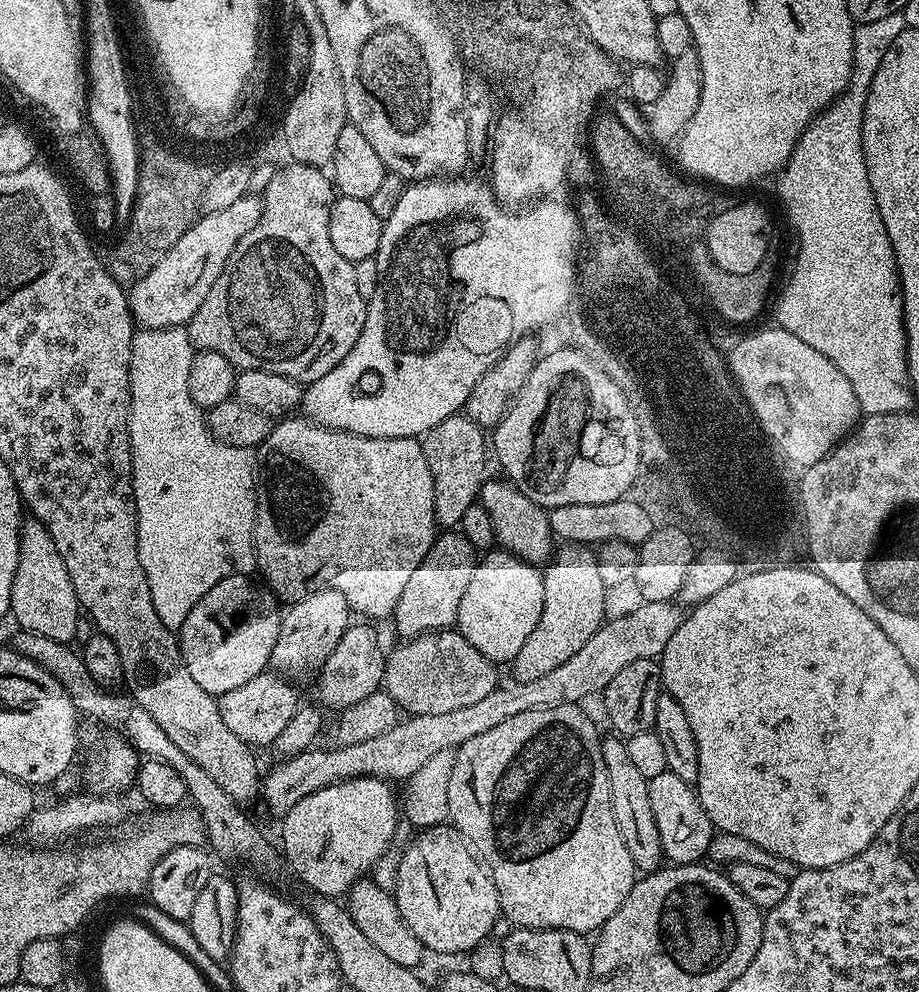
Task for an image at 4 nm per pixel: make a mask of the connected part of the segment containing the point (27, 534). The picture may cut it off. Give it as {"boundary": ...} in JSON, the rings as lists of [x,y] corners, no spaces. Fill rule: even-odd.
{"boundary":[[[28,518],[20,526],[20,553],[18,570],[14,574],[14,586],[10,594],[11,619],[20,623],[25,632],[42,634],[63,644],[75,641],[76,621],[81,617],[80,599],[74,594],[74,582],[66,574],[66,562],[54,546],[54,538],[34,518]]]}

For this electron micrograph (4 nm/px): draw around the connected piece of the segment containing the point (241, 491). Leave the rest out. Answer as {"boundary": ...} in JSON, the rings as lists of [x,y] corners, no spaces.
{"boundary":[[[140,328],[132,337],[132,357],[130,358],[130,410],[128,411],[128,441],[132,444],[132,493],[136,499],[136,529],[138,530],[138,558],[142,562],[142,570],[146,574],[146,582],[150,582],[150,598],[154,598],[154,610],[158,610],[158,618],[166,627],[179,630],[182,622],[186,622],[186,614],[194,610],[194,606],[222,578],[243,576],[245,572],[256,568],[256,542],[252,535],[256,529],[256,457],[253,449],[239,448],[217,440],[208,431],[205,409],[198,407],[194,398],[188,393],[188,375],[194,349],[187,331],[179,328]]]}

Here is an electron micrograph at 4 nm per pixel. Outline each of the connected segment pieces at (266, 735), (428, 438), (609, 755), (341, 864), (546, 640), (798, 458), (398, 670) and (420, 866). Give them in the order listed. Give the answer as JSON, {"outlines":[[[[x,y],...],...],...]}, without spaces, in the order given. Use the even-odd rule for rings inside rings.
{"outlines":[[[[265,670],[255,676],[246,686],[238,686],[238,690],[230,690],[224,696],[219,697],[220,713],[222,722],[233,734],[238,734],[245,744],[275,745],[278,733],[294,718],[296,709],[302,703],[302,697],[296,693],[296,688],[291,679],[285,678],[275,671]]],[[[457,414],[438,422],[422,437],[426,462],[430,466],[430,474],[434,478],[434,510],[436,523],[445,529],[452,530],[459,525],[462,514],[470,510],[472,504],[477,503],[480,488],[484,485],[484,448],[486,452],[486,432],[480,425],[475,424],[466,414]]],[[[608,734],[600,741],[602,762],[606,762],[606,778],[610,782],[610,806],[614,806],[614,822],[618,822],[618,834],[630,850],[637,869],[647,874],[656,871],[665,863],[662,850],[662,838],[658,838],[658,826],[654,822],[654,809],[650,806],[648,780],[632,763],[629,751],[626,750],[626,739],[616,734]]],[[[355,776],[349,780],[340,780],[336,784],[326,786],[322,790],[314,790],[314,794],[306,794],[302,802],[294,806],[282,818],[284,829],[280,832],[280,840],[284,843],[282,856],[288,859],[296,876],[318,896],[343,897],[357,882],[365,879],[372,872],[386,850],[391,847],[395,834],[395,824],[402,816],[401,809],[396,806],[396,796],[392,793],[393,785],[376,776]]],[[[569,544],[561,547],[548,561],[543,569],[544,602],[542,618],[538,618],[538,626],[534,626],[534,634],[526,638],[522,650],[510,661],[513,681],[534,682],[534,678],[542,678],[542,674],[550,674],[550,670],[562,666],[594,638],[600,625],[605,623],[604,603],[610,596],[610,590],[602,582],[602,570],[598,570],[596,552],[583,544]]],[[[771,326],[772,328],[760,328],[757,332],[752,332],[749,336],[744,336],[737,342],[736,348],[726,352],[726,367],[734,381],[743,403],[748,403],[750,411],[756,415],[755,423],[758,425],[759,431],[763,433],[769,440],[772,439],[777,449],[781,453],[788,456],[793,465],[807,466],[821,460],[831,448],[836,447],[853,428],[856,427],[861,419],[862,413],[858,406],[858,398],[854,398],[854,386],[850,386],[850,382],[846,382],[846,374],[842,374],[842,370],[838,370],[838,366],[834,366],[834,362],[830,362],[830,358],[826,358],[822,354],[818,354],[818,350],[814,350],[814,346],[806,346],[806,342],[802,342],[802,338],[794,338],[794,334],[790,334],[786,329],[779,326]]],[[[441,630],[405,639],[393,652],[391,649],[384,662],[382,688],[405,713],[447,714],[450,710],[482,702],[486,694],[498,687],[496,672],[497,665],[470,646],[459,630]]],[[[447,823],[423,829],[405,849],[401,865],[398,866],[394,895],[406,926],[410,926],[410,930],[424,943],[429,953],[471,952],[474,946],[478,946],[478,942],[491,937],[491,927],[502,915],[498,890],[491,875],[482,867],[468,841]]]]}

